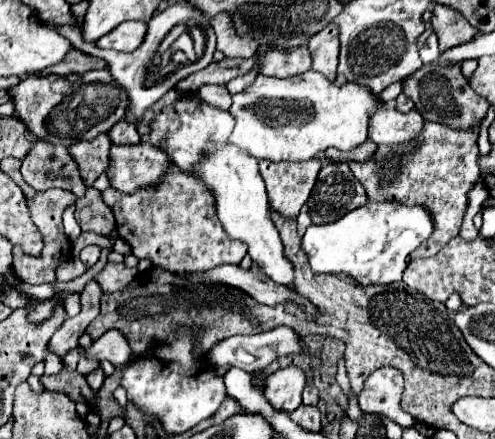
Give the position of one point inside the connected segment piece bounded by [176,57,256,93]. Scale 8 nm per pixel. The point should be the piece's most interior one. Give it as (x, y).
(220, 73)

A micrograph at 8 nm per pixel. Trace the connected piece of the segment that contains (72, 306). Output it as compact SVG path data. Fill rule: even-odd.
M78 293L65 294L65 310L69 317L76 316L81 309L80 295Z

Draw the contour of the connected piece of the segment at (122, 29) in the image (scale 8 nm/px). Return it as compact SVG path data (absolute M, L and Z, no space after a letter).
M128 21L122 23L120 27L116 27L116 31L110 31L108 35L104 35L104 39L100 39L100 43L96 43L102 49L114 49L114 51L136 51L140 47L140 43L146 37L146 29L148 23L142 21Z

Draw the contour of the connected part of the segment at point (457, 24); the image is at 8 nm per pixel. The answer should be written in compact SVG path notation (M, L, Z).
M434 5L432 25L440 41L440 51L468 43L478 33L464 17L456 15L456 11L446 5Z

